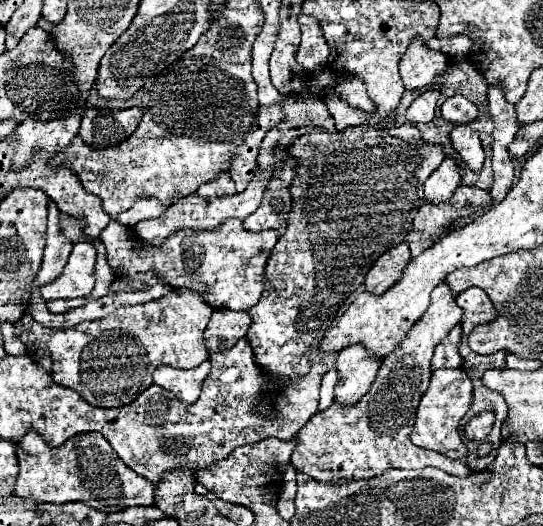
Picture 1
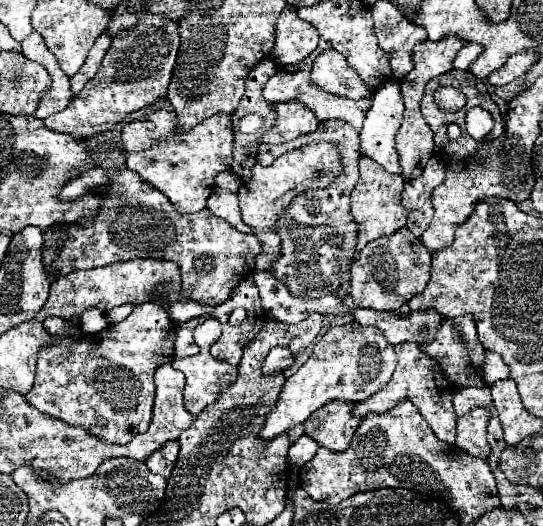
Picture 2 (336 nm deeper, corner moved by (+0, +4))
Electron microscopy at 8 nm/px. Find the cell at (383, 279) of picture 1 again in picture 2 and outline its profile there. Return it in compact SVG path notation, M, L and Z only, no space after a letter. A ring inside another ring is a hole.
M407 228L391 236L377 238L369 242L351 266L351 288L349 294L359 308L373 310L397 310L407 304L415 294L419 294L431 274L431 254L425 250L423 242L415 238Z

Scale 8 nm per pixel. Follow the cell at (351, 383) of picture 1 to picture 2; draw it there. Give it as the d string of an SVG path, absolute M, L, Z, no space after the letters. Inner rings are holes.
M329 402L309 416L303 424L303 432L319 446L333 452L343 452L349 448L349 442L359 426L359 420L351 410L351 402Z

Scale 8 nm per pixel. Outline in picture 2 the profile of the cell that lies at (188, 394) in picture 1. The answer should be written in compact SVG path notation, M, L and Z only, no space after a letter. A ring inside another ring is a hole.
M199 352L189 358L175 358L173 368L181 370L187 378L183 400L185 408L197 416L209 404L213 404L219 394L237 380L237 368L213 358L209 352Z

